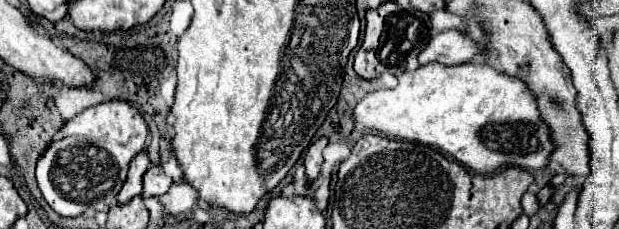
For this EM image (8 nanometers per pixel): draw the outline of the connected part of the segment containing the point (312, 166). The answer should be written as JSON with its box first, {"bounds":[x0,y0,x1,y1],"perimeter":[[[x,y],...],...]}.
{"bounds":[304,138,328,180],"perimeter":[[[320,138],[314,144],[308,146],[304,154],[304,168],[306,168],[306,178],[316,180],[320,176],[320,166],[322,166],[322,150],[326,148],[328,138]]]}

